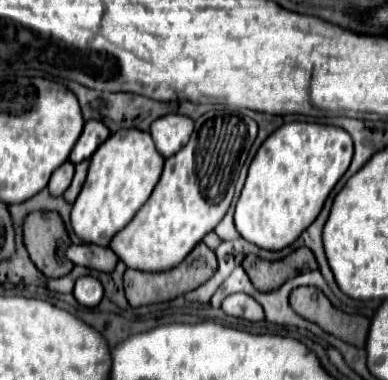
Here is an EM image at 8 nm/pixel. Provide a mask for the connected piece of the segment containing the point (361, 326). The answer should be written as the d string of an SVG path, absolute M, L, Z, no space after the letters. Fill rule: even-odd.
M298 287L290 295L292 309L304 319L318 323L324 331L352 343L356 347L366 345L370 319L364 315L346 315L336 309L318 287Z

